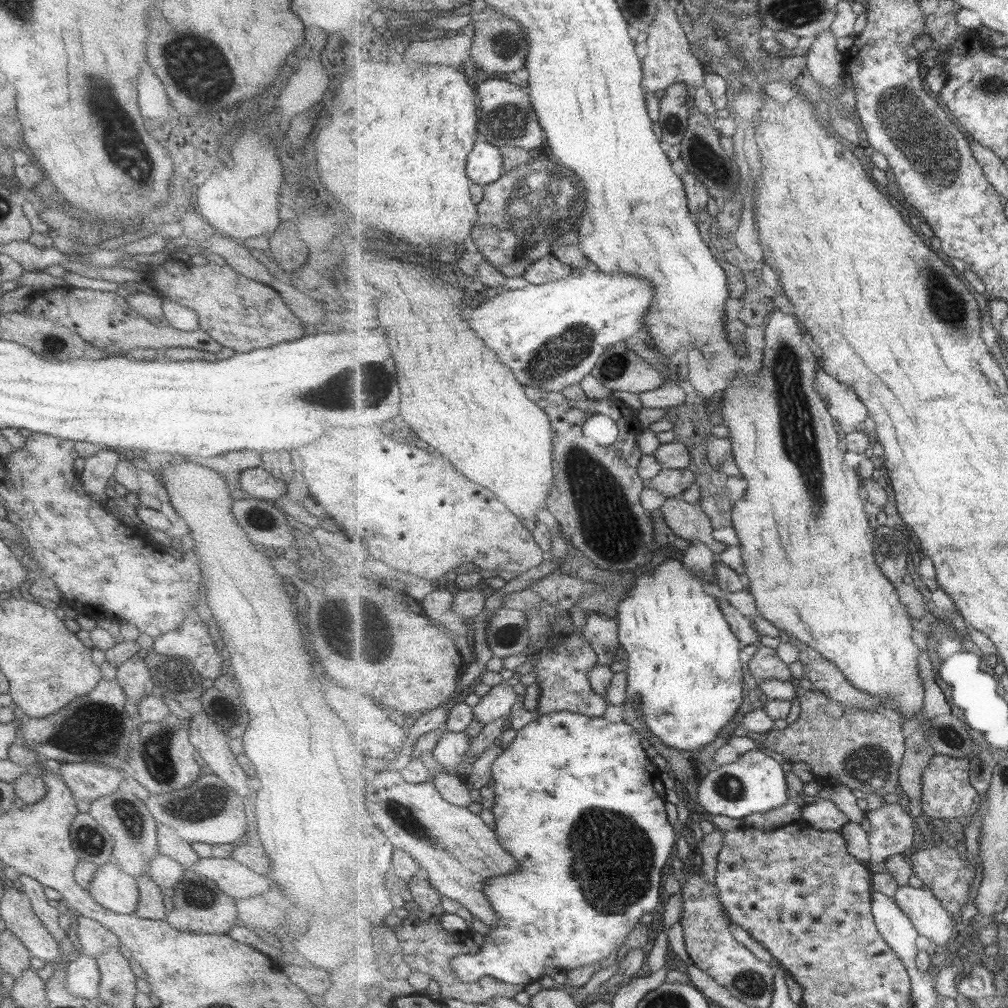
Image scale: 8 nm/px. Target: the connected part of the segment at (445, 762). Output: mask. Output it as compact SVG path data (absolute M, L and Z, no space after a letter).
M447 731L436 742L436 747L432 751L433 757L441 764L448 773L458 776L461 779L466 778L465 772L458 772L460 764L463 761L468 762L468 772L471 770L471 764L479 756L466 756L466 752L472 743L472 737L465 734L464 731Z

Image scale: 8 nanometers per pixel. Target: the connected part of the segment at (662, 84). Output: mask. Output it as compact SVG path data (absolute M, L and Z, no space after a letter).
M659 2L657 16L648 30L648 51L642 58L644 68L643 86L645 92L651 94L658 90L666 91L675 83L687 83L692 90L697 90L705 85L706 73L696 56L693 56L688 36L683 32L675 12L665 4Z

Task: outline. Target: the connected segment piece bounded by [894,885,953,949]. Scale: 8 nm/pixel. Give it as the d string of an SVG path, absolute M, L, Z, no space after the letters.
M901 886L894 898L921 936L946 949L953 938L953 917L929 888Z

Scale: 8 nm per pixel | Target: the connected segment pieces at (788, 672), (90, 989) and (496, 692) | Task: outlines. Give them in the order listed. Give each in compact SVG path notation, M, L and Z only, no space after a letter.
M759 646L749 661L749 667L759 682L767 679L787 681L794 677L790 664L786 664L777 656L775 648L767 648L767 646Z
M77 954L73 961L68 962L65 972L66 991L73 993L75 996L98 1002L100 972L94 958Z
M505 683L491 688L481 699L481 703L473 709L474 718L487 726L511 714L511 708L517 704L517 694L511 685Z

